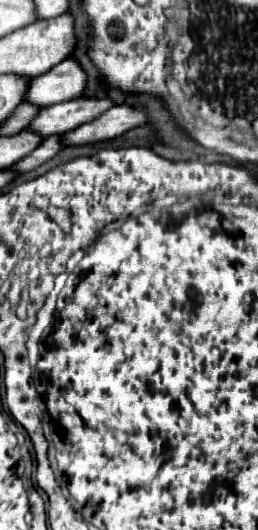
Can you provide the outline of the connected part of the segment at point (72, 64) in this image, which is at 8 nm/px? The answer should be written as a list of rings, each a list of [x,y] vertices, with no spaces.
[[[66,58],[52,70],[30,80],[26,102],[36,106],[52,106],[78,98],[86,88],[88,76],[76,58]]]

